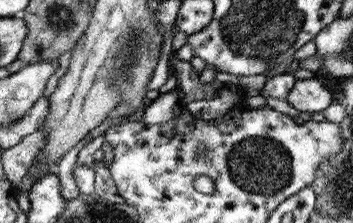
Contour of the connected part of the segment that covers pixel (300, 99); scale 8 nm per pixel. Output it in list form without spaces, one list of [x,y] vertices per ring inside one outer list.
[[[316,78],[297,79],[286,99],[295,110],[311,114],[325,111],[332,104],[331,92]]]

